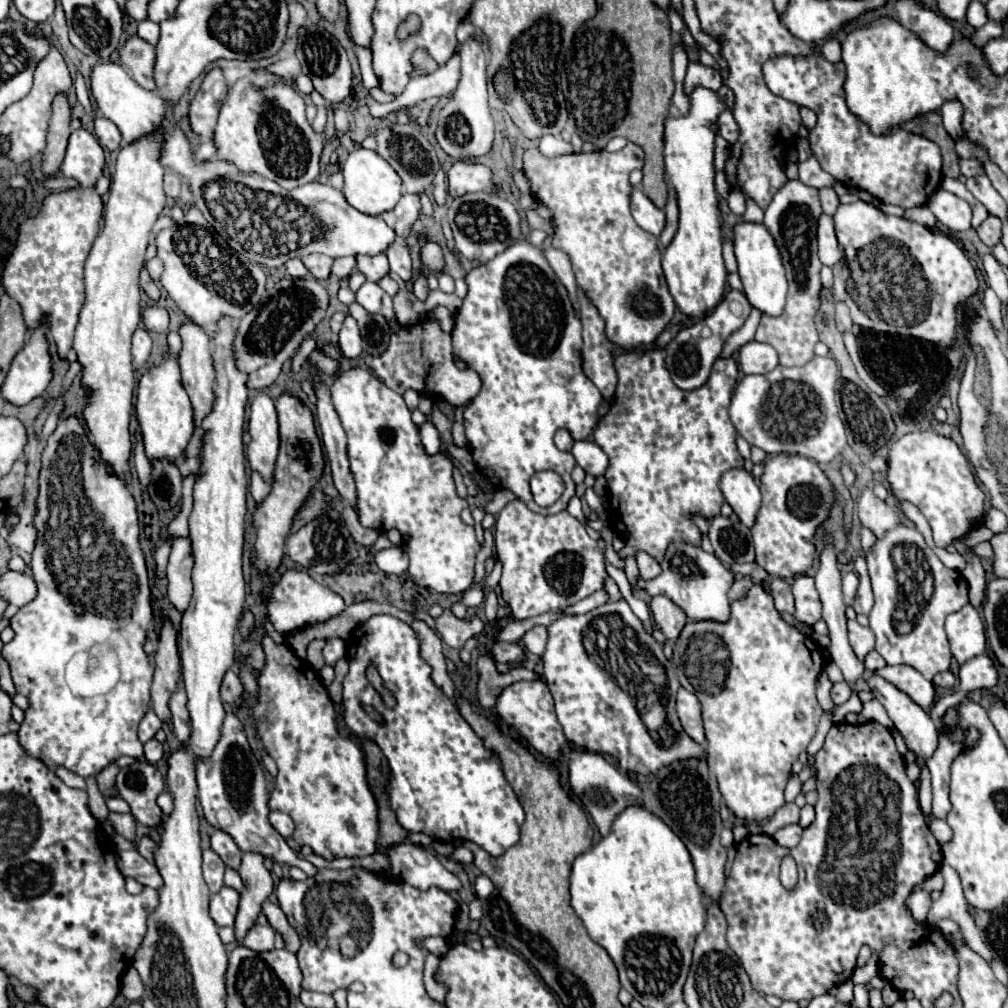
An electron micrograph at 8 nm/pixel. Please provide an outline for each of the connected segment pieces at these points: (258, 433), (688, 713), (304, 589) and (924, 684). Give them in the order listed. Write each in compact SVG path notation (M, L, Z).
M259 392L251 402L247 430L251 434L251 442L247 444L247 460L251 470L259 472L265 482L271 482L279 450L279 430L275 404L265 392Z
M681 688L679 694L677 694L677 714L679 714L679 720L685 728L685 732L697 744L707 748L707 740L705 740L705 734L703 734L703 722L701 722L701 704L699 704L697 696L693 696L685 688Z
M287 570L281 576L281 580L271 586L271 598L267 600L267 608L269 608L271 624L275 626L277 632L281 632L285 636L293 630L301 630L305 626L311 626L317 622L327 622L327 620L339 616L345 610L345 602L339 594L335 594L329 588L315 582L309 574L297 572L297 570Z
M885 666L879 670L879 676L883 676L893 686L897 686L905 694L909 694L921 708L929 708L933 704L935 686L929 680L925 680L915 668L911 668L911 666Z

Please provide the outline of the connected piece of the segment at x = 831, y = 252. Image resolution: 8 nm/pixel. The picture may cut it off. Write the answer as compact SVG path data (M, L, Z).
M823 214L819 218L817 244L819 244L819 260L825 266L833 266L833 264L837 264L837 260L841 260L841 252L839 252L835 230L833 230L833 218L827 214Z

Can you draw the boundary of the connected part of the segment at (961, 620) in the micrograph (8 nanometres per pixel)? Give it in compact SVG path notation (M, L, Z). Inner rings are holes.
M971 604L945 620L945 632L951 644L951 652L959 664L973 660L987 650L983 620Z

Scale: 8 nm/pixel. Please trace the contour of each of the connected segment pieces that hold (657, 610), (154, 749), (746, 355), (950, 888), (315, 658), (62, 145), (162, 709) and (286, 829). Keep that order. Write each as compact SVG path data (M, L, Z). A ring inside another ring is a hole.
M659 594L651 600L651 612L653 612L657 626L663 630L663 634L669 640L675 640L687 622L685 612L673 600L669 600L665 594Z
M155 738L149 740L149 742L145 744L145 758L147 758L151 764L159 762L159 760L163 758L163 746L161 746L161 742L157 742Z
M753 340L739 348L737 362L745 374L765 374L765 372L771 372L779 364L779 358L771 344Z
M947 864L941 866L941 874L945 878L945 886L943 886L941 898L937 902L933 902L933 906L927 914L927 926L933 928L941 918L955 920L959 924L959 928L963 930L963 936L965 936L969 948L975 950L985 960L991 960L993 954L987 948L987 944L981 940L981 934L977 932L977 926L975 926L973 918L969 916L969 908L967 908L967 900L963 896L959 874Z
M313 640L307 648L306 661L311 664L311 668L313 668L313 670L323 668L323 664L325 664L323 654L321 654L323 646L325 646L325 642L323 642L323 640Z
M59 94L53 102L53 116L49 120L49 134L47 134L47 148L43 152L41 172L45 176L55 176L65 158L65 150L67 150L67 142L71 134L69 118L71 118L71 110L67 104L67 98Z
M167 622L163 630L159 632L159 650L155 654L155 674L153 674L153 684L151 684L153 712L167 726L171 726L169 700L177 692L179 680L181 680L181 658L177 652L175 640L177 640L177 632Z
M271 812L271 814L269 814L269 822L271 822L271 826L273 826L283 838L291 838L291 834L293 834L293 830L295 830L295 824L293 824L293 820L291 820L287 814L283 814L283 812Z

